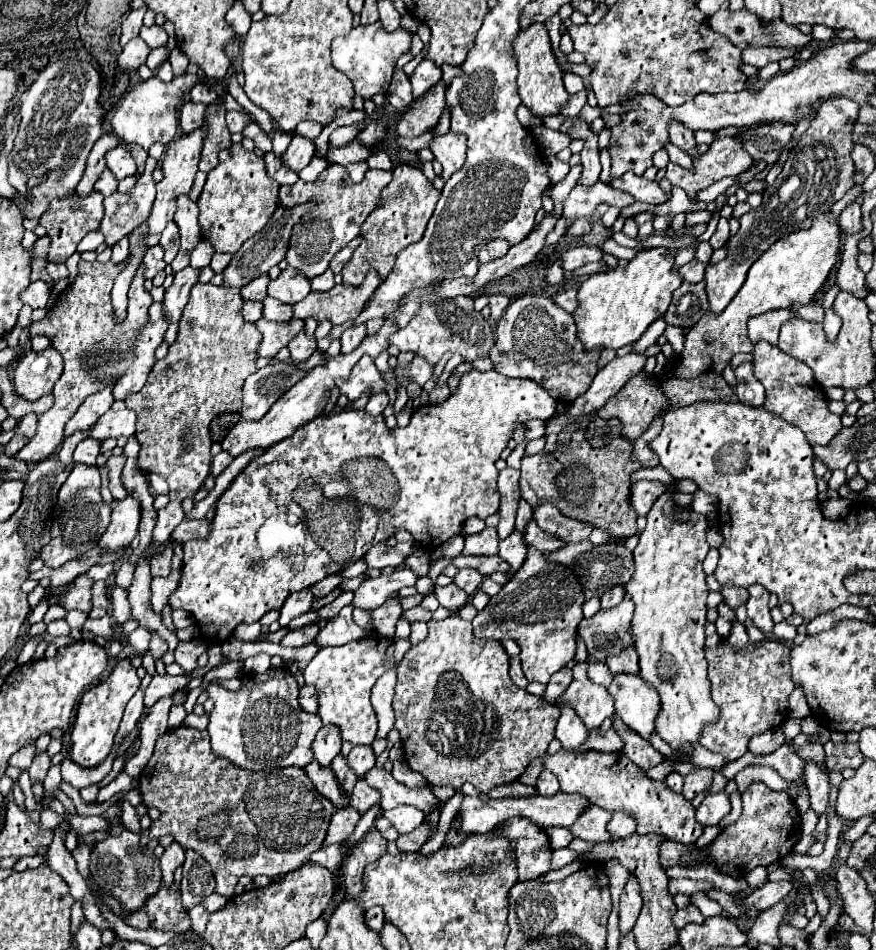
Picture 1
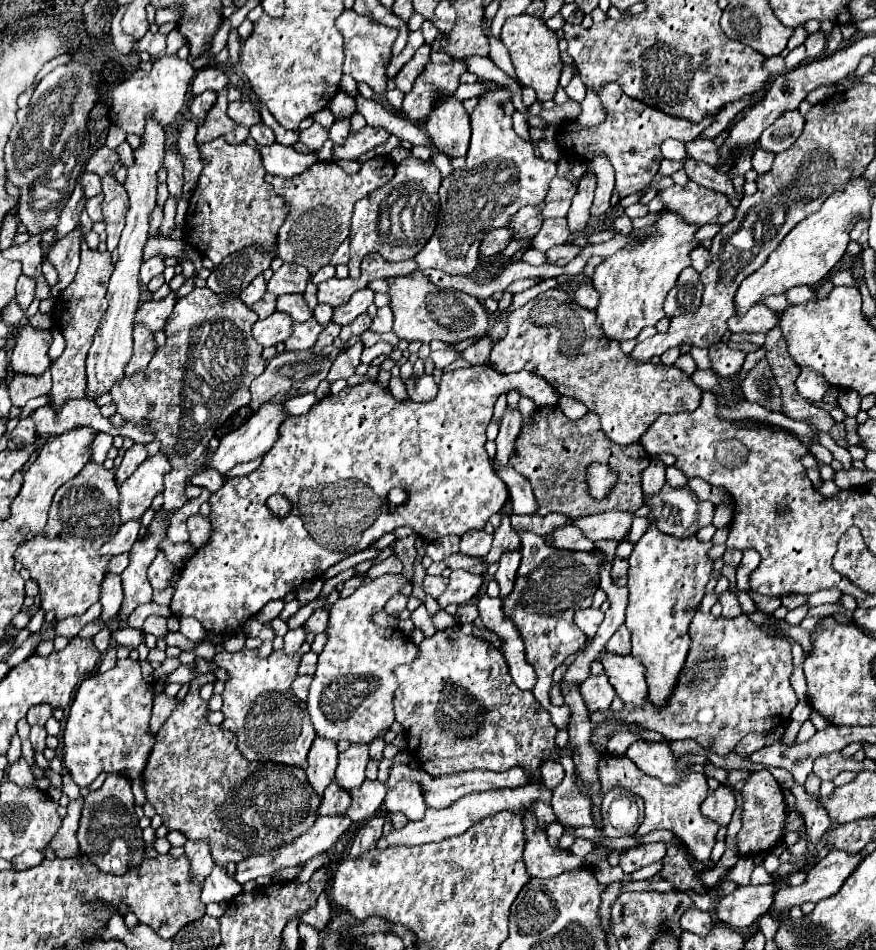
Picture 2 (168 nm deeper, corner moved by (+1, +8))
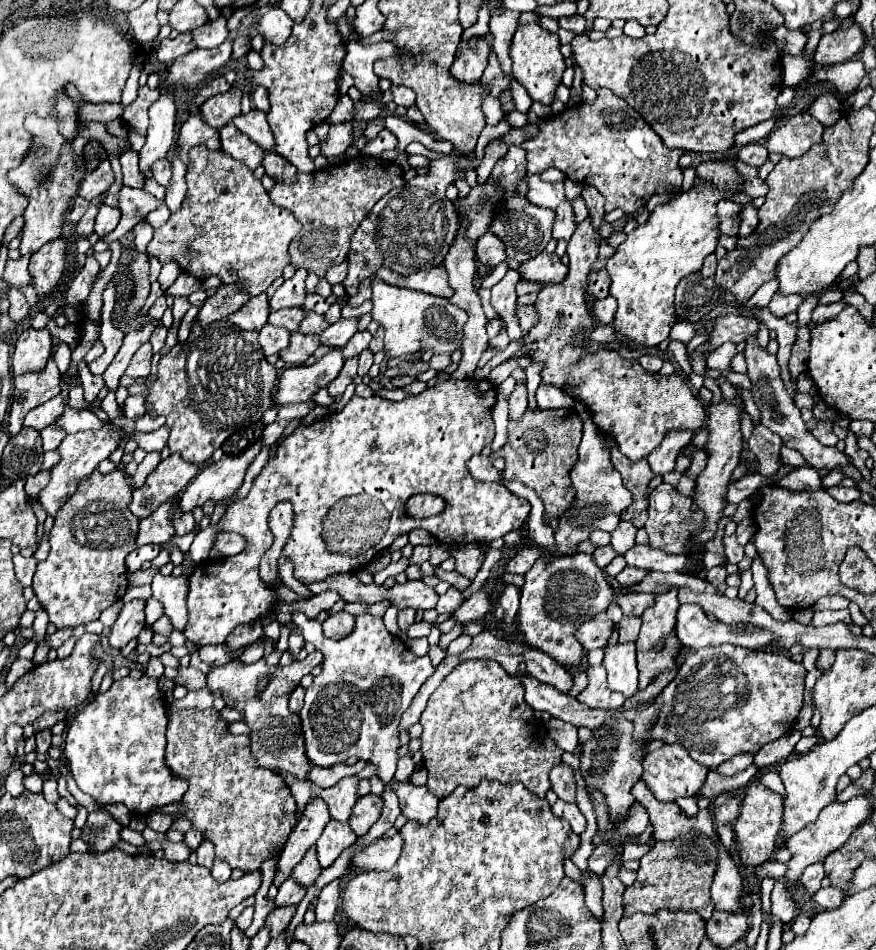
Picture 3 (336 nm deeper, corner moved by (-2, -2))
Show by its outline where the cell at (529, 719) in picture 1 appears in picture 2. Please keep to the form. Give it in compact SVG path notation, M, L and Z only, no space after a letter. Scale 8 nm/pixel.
M447 627L437 631L433 637L425 637L419 645L419 653L417 653L417 661L411 661L409 665L399 665L395 669L395 677L397 677L397 689L393 693L393 705L395 705L395 721L399 721L407 733L407 743L411 743L413 747L409 747L409 753L419 761L421 769L425 769L429 775L437 777L437 775L453 775L459 771L471 771L471 769L487 769L487 771L507 771L515 765L523 767L529 771L531 777L539 777L539 765L541 765L541 757L545 751L555 749L555 733L557 727L551 723L549 711L545 711L541 707L541 703L537 703L535 695L531 691L521 691L517 689L517 685L513 683L511 675L509 675L509 667L505 663L505 657L493 647L493 643L479 639L475 635L463 635L459 631L459 627Z

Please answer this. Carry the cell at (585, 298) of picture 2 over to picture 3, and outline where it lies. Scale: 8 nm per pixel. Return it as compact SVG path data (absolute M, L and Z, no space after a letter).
M608 295L606 299L600 299L600 301L594 303L594 315L598 317L598 321L602 325L612 323L614 313L616 313L616 299L612 299L612 295Z

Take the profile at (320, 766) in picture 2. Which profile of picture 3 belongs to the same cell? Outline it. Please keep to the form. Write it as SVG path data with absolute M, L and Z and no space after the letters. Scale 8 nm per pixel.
M314 799L306 807L302 821L296 825L296 829L288 837L288 843L284 845L284 851L278 859L276 875L272 881L276 887L280 887L290 877L292 869L300 863L304 853L318 841L318 837L322 835L328 821L330 821L330 815L328 815L326 803L322 799Z

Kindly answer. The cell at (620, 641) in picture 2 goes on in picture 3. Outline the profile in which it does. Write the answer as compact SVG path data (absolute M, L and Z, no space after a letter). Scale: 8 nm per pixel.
M624 617L618 623L618 633L620 633L620 643L628 643L628 641L636 641L638 639L638 631L640 631L642 619L640 617Z

